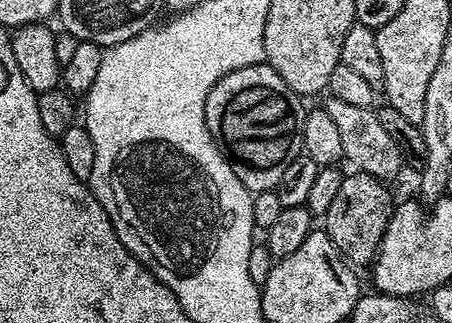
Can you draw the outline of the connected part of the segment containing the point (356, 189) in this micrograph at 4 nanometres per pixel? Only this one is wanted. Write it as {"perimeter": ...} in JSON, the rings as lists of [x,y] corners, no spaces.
{"perimeter":[[[358,171],[350,173],[350,177],[348,174],[341,178],[339,192],[323,218],[323,228],[350,266],[368,266],[377,256],[377,248],[383,239],[383,231],[387,231],[395,200],[384,180]]]}

